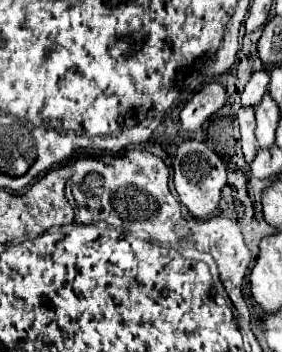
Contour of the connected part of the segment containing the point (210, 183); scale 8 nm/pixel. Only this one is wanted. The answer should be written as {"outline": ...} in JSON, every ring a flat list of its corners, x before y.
{"outline":[[183,141,177,149,177,155,173,159,173,183,177,189,177,195,181,203,189,209,189,213,197,219,205,219,213,213,213,209,219,205,221,189,227,183,227,169,225,163,217,157,215,151,211,151,201,141]]}

